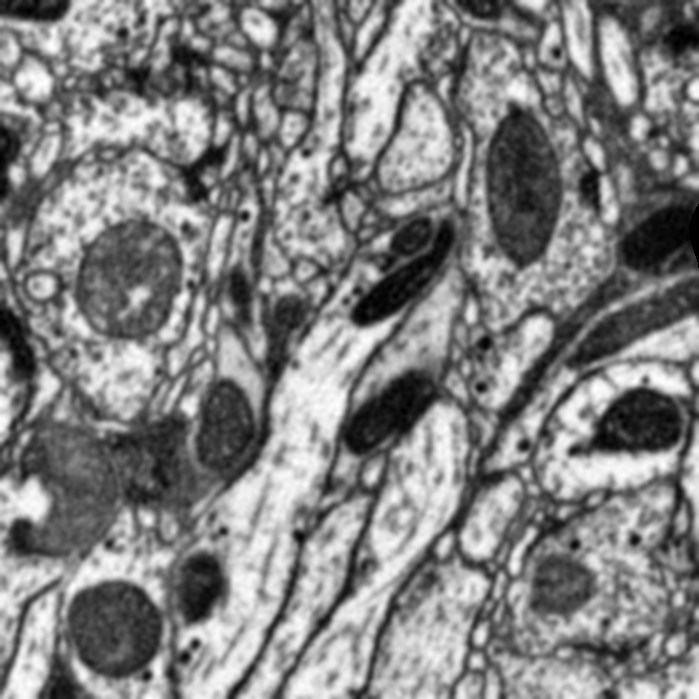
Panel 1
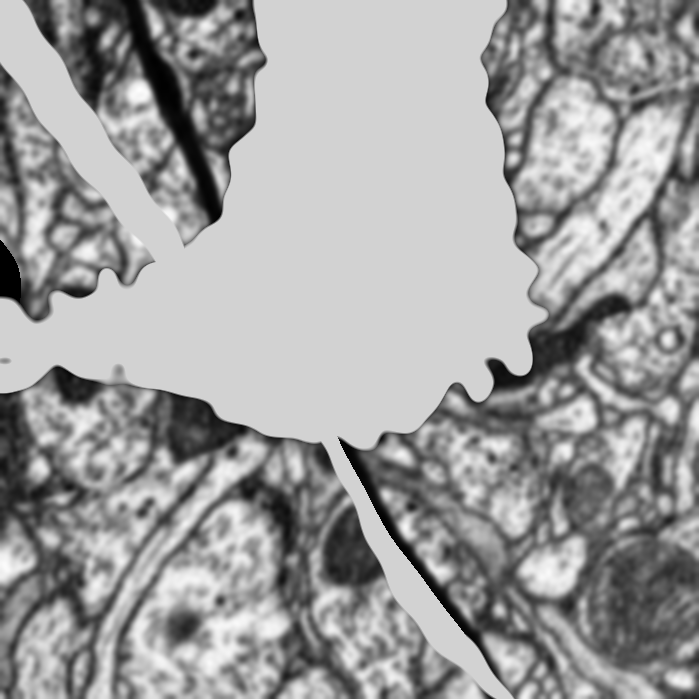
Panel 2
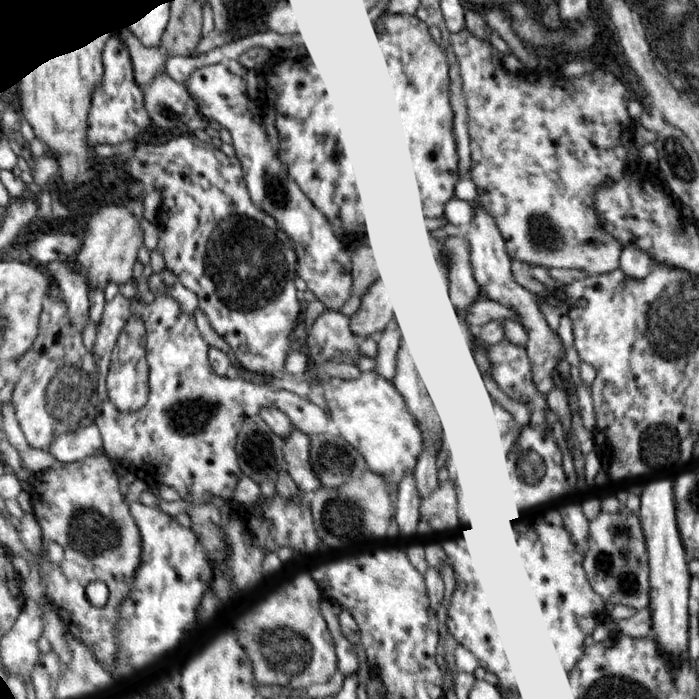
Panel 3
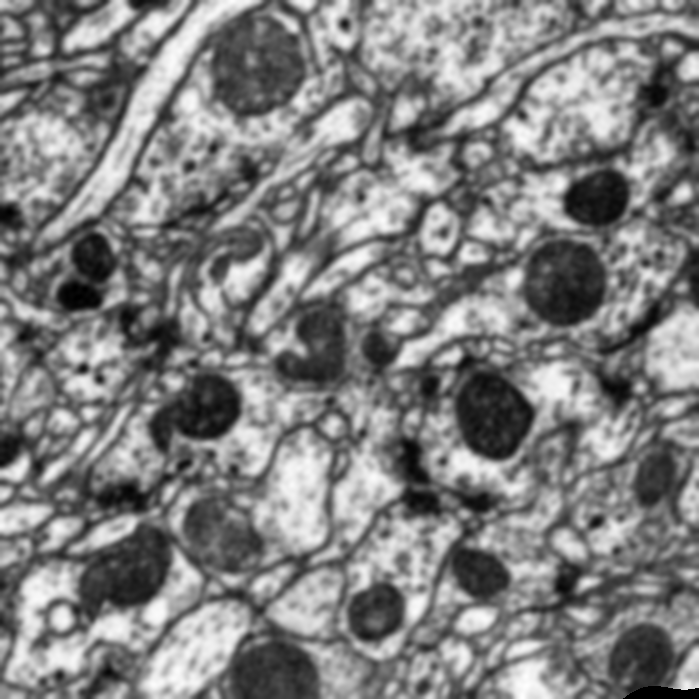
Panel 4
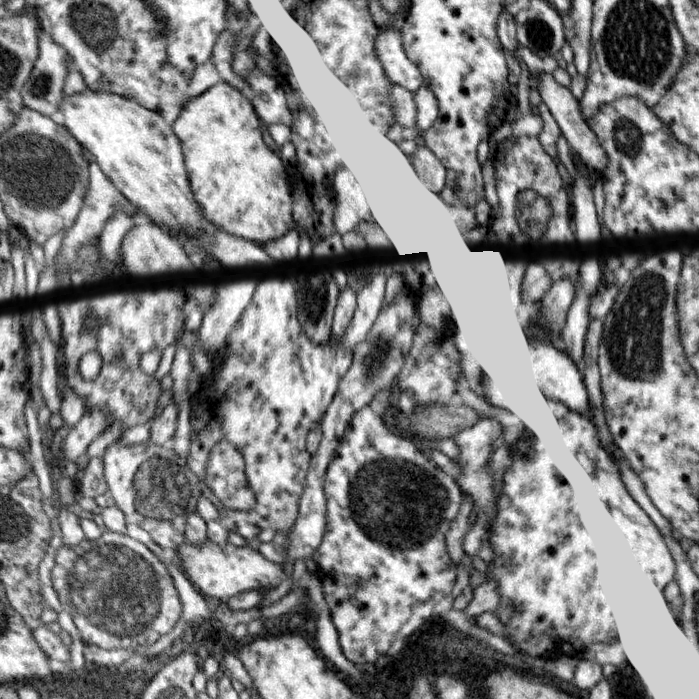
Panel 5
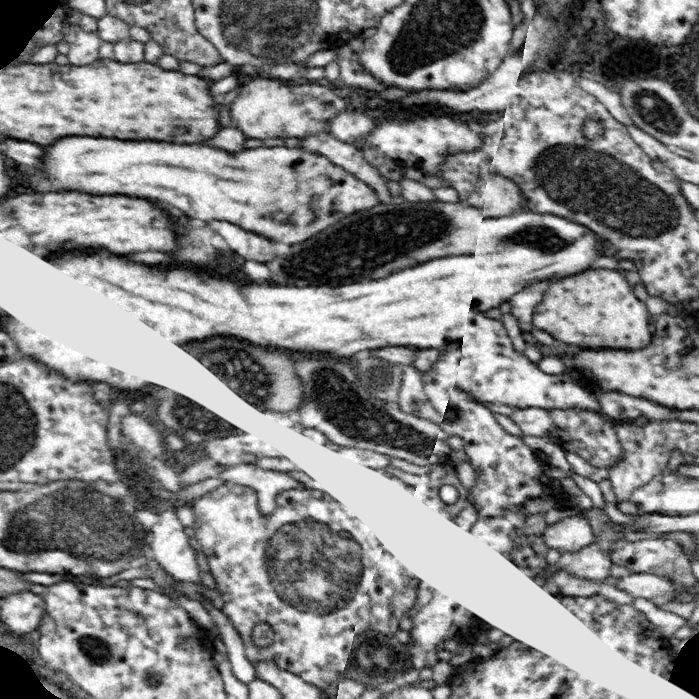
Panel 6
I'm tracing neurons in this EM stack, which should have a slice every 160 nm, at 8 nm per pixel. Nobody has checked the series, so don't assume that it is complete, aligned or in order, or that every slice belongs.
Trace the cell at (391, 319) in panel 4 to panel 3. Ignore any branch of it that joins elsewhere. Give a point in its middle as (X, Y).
(185, 435)

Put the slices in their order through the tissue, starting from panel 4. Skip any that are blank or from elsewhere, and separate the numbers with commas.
4, 3, 5, 2, 6, 1

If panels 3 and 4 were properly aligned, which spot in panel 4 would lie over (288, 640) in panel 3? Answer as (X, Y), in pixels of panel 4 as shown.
(222, 521)

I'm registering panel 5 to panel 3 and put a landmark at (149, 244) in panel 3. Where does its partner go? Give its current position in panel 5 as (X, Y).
(304, 570)

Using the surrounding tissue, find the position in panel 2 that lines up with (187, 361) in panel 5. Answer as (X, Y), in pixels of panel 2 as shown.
(579, 382)

